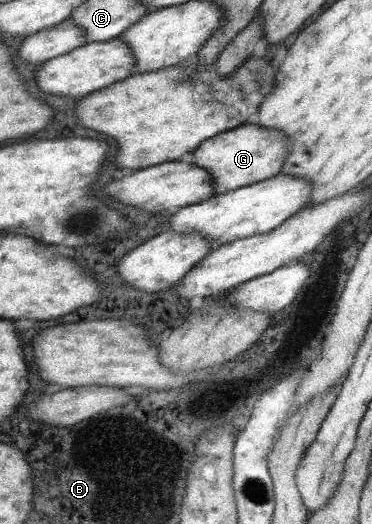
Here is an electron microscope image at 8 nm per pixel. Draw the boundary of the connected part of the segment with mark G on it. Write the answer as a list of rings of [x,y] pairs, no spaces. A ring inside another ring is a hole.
[[[247,123],[216,134],[192,151],[193,164],[208,171],[212,178],[215,195],[275,177],[284,165],[287,153],[287,139],[279,129],[267,129]]]

